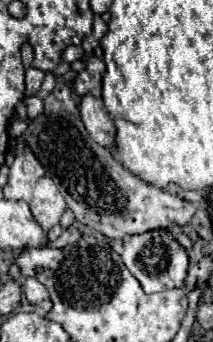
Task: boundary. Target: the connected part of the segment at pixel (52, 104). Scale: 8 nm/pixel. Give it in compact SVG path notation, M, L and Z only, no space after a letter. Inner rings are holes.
M58 82L56 88L44 98L44 114L36 116L28 124L24 142L54 178L68 208L76 214L76 220L88 228L100 230L108 238L124 238L154 228L172 230L174 226L188 224L196 212L192 202L146 184L128 172L108 148L98 146L86 132L76 102L70 96L70 88L64 82Z

